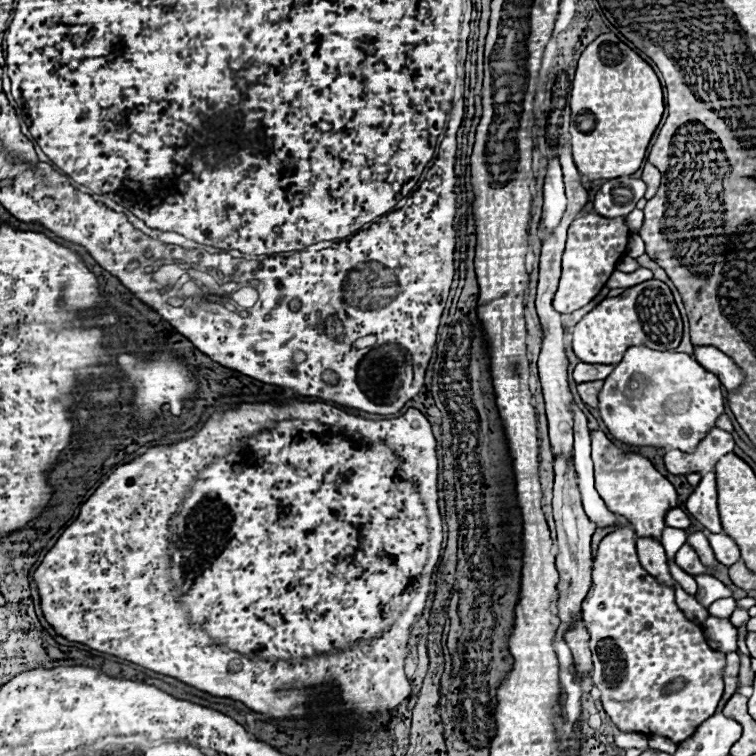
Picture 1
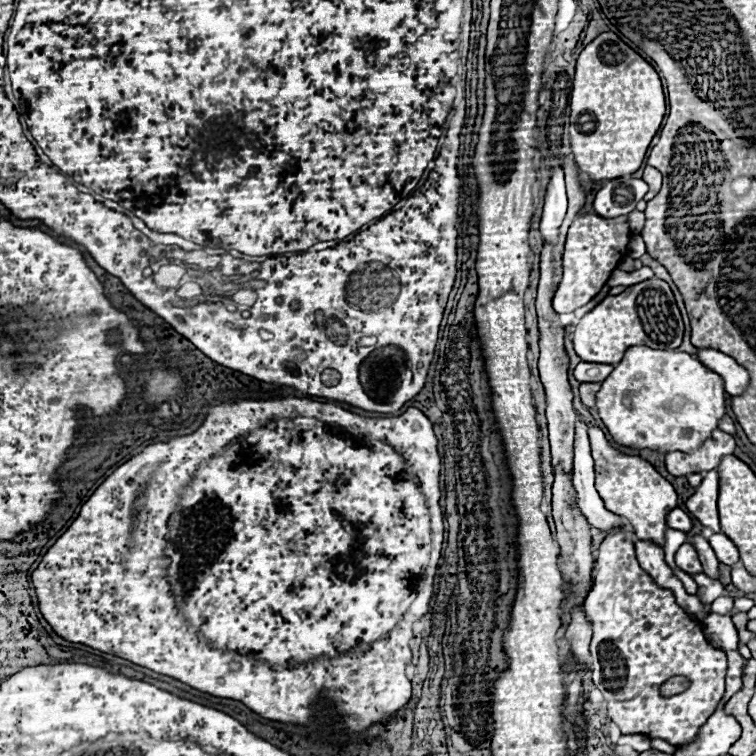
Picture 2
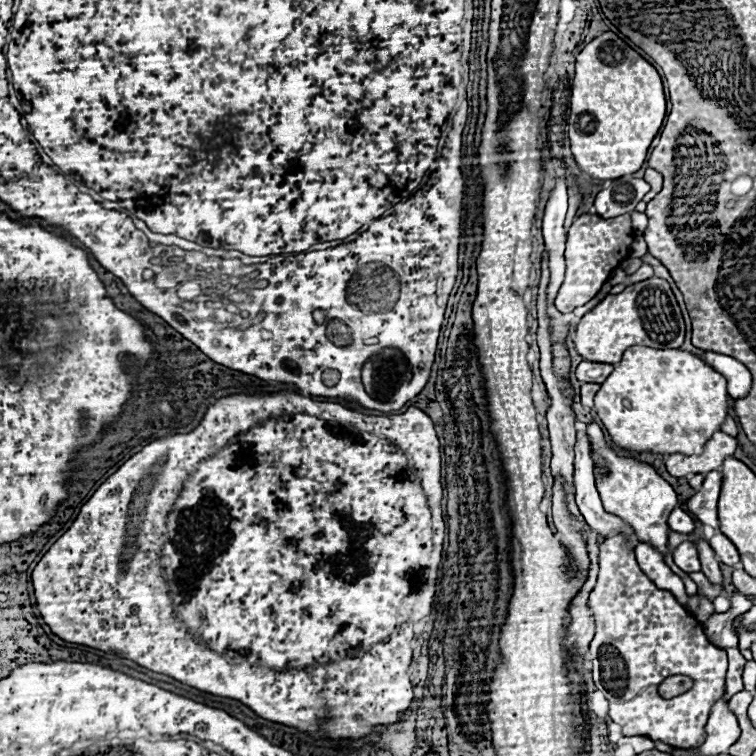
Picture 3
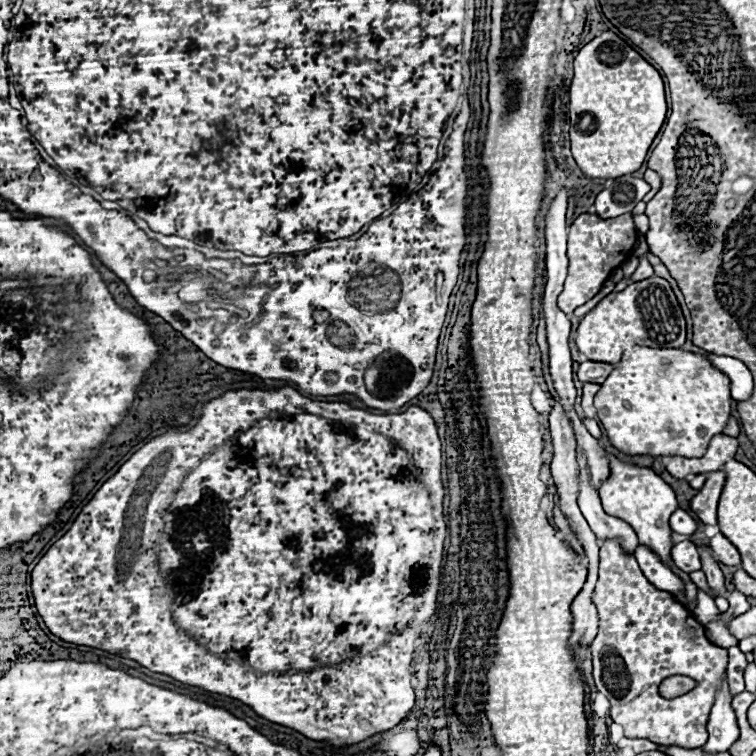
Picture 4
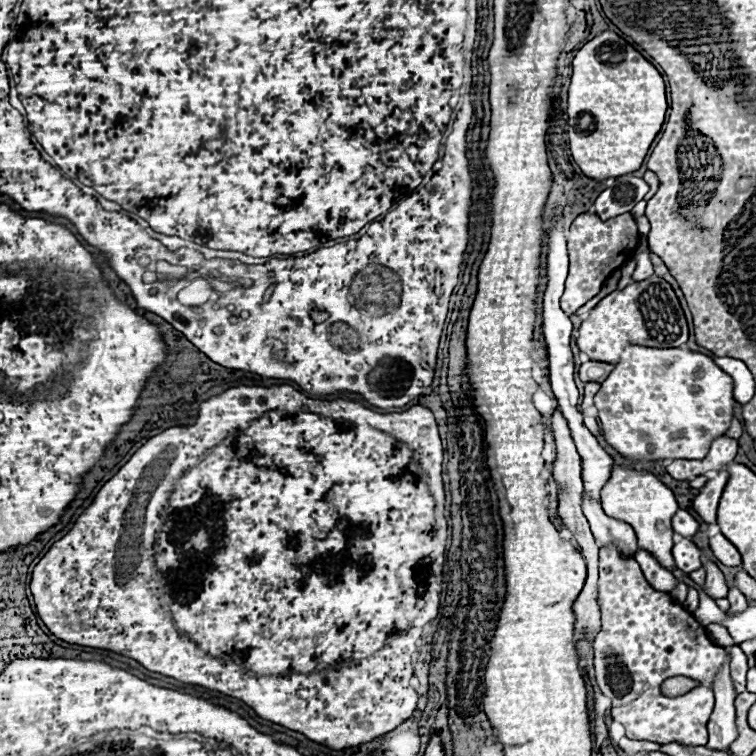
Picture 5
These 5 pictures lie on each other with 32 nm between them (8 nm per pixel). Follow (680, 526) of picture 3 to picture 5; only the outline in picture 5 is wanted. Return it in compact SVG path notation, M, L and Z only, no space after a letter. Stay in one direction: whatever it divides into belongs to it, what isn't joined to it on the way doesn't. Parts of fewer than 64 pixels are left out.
M678 510L678 512L674 514L674 518L672 518L672 528L674 528L674 532L680 534L680 536L684 536L684 538L692 538L692 536L696 534L698 526L700 526L700 524L694 520L694 516L688 514L686 510Z

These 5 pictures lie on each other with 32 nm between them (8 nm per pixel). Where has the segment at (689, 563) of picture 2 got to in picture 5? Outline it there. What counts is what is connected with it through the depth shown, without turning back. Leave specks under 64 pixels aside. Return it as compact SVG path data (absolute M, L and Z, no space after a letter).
M684 538L684 540L674 544L672 556L674 556L676 568L680 568L686 574L690 574L692 570L698 570L702 566L702 562L700 562L700 556L702 556L700 548L692 540L688 540L688 538Z

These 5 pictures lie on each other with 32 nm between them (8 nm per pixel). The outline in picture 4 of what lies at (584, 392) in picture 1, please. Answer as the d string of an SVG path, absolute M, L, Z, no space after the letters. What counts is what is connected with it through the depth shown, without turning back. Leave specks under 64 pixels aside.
M590 382L584 384L584 388L582 388L582 406L584 408L592 406L592 398L598 392L598 388L600 388L600 384L590 384Z

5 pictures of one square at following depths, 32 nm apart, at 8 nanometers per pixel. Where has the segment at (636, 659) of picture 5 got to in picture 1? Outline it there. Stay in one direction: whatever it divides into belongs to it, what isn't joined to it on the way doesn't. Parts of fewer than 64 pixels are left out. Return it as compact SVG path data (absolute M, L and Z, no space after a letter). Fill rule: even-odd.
M616 528L606 534L592 562L592 582L588 596L582 602L582 622L590 634L590 650L594 662L594 684L602 694L602 704L612 722L624 732L642 732L652 736L664 736L680 744L690 738L696 728L714 714L722 692L722 668L726 658L722 652L712 650L698 624L684 618L674 602L674 588L660 584L638 562L636 534L630 528ZM682 678L684 688L678 692L666 692L664 688Z

